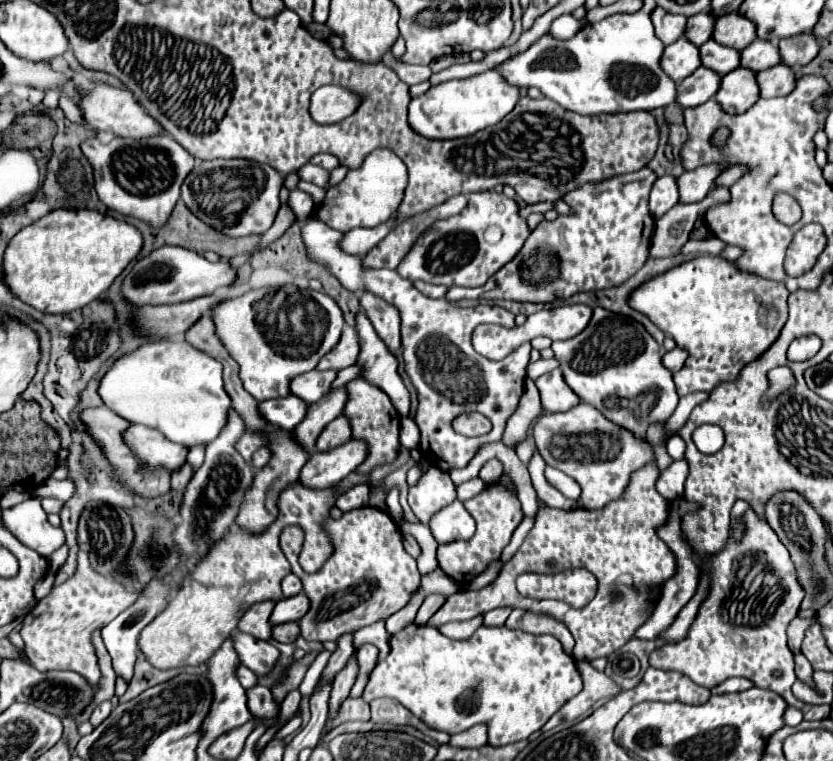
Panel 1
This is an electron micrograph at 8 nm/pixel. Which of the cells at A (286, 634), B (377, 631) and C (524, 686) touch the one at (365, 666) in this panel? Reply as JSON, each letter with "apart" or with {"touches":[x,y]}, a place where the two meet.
{"A":"apart","B":{"touches":[374,646]},"C":{"touches":[369,678]}}

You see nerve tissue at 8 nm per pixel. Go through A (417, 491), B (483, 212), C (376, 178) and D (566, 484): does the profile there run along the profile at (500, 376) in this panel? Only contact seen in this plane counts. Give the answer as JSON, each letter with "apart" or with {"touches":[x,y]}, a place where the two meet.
{"A":{"touches":[439,468]},"B":{"touches":[404,277]},"C":{"touches":[327,224]},"D":"apart"}

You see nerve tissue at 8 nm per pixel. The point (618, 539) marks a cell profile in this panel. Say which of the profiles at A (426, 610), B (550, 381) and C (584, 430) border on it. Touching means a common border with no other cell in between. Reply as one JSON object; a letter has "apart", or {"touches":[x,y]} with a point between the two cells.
{"A":{"touches":[437,609]},"B":"apart","C":{"touches":[623,491]}}

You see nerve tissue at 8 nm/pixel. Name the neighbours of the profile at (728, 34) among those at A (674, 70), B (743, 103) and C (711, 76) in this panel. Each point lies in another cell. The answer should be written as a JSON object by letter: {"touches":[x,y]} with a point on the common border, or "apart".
{"A":"apart","B":"apart","C":"apart"}

